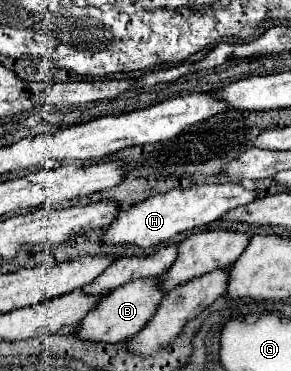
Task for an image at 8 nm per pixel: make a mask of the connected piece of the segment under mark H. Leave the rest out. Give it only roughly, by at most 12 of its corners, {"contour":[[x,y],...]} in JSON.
{"contour":[[242,184],[168,190],[122,210],[104,244],[150,248],[252,202]]}

